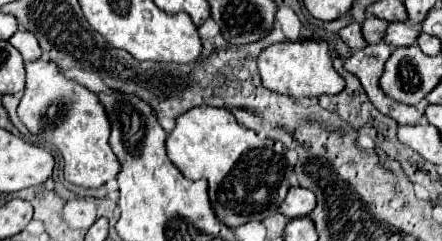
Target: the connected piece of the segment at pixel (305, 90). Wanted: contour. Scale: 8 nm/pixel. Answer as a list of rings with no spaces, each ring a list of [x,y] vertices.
[[[301,40],[275,44],[263,50],[257,64],[263,86],[275,94],[285,94],[291,98],[319,98],[323,94],[335,96],[345,88],[345,80],[335,72],[331,64],[327,42]]]

